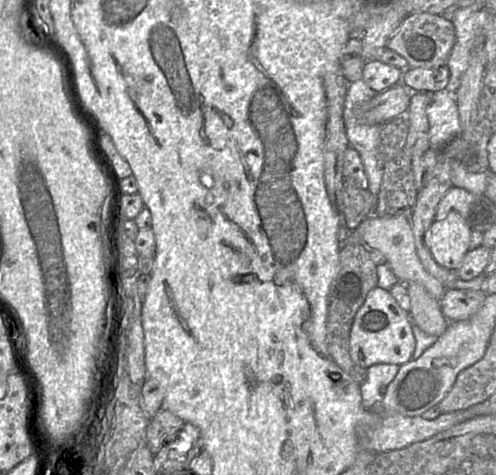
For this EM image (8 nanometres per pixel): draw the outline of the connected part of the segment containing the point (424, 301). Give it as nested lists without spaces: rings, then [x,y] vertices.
[[[406,284],[410,296],[410,317],[415,325],[429,335],[440,337],[449,322],[443,316],[440,303],[421,284]]]

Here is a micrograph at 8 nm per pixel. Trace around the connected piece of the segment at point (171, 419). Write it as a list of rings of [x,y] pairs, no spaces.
[[[161,407],[150,419],[146,430],[147,446],[150,452],[156,455],[165,443],[174,438],[184,423],[181,418]]]

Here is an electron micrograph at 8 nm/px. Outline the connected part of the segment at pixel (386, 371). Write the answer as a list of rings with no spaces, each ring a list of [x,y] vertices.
[[[380,363],[374,364],[367,368],[367,377],[361,388],[362,405],[366,409],[376,408],[380,406],[383,392],[394,379],[400,365]]]

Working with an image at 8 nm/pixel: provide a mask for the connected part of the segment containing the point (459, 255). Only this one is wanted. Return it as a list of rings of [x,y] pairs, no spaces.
[[[457,212],[449,213],[444,219],[436,220],[430,229],[431,251],[435,260],[450,271],[456,271],[470,250],[472,230]]]

